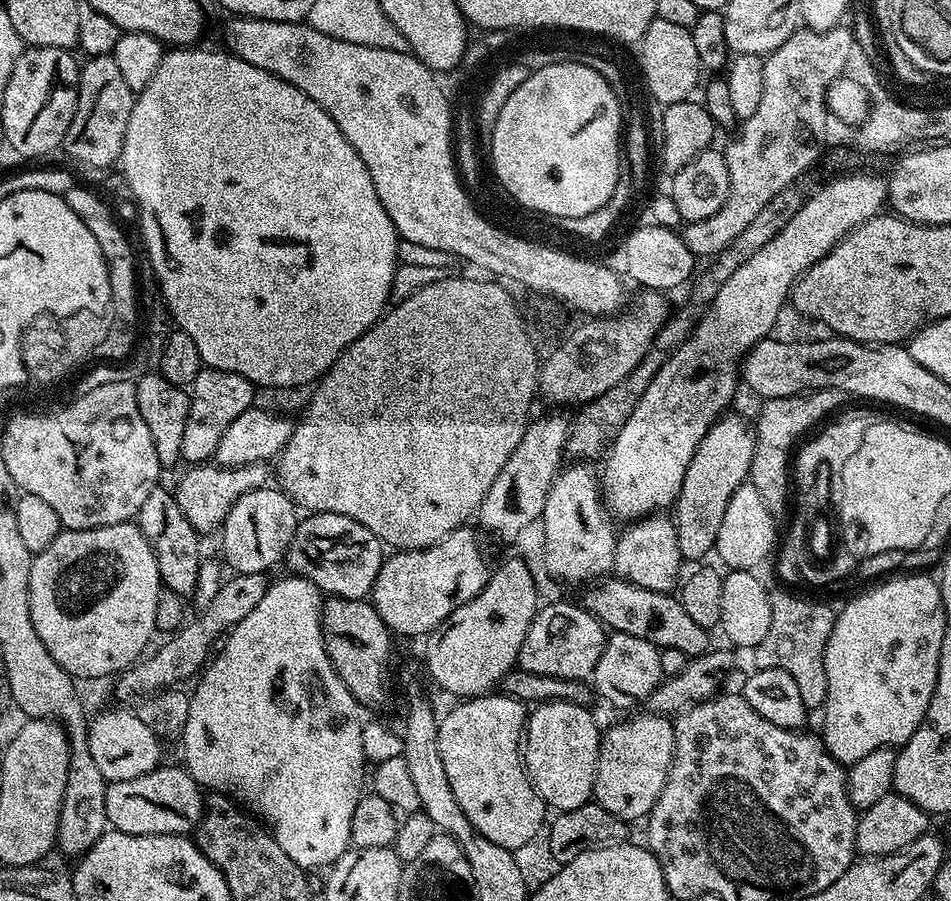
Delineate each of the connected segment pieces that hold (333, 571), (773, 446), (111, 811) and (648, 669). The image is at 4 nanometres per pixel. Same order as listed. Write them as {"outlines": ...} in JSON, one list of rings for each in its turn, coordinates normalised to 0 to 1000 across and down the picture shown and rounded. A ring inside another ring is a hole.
{"outlines":[[[[329,568],[321,572],[312,580],[311,592],[303,607],[301,618],[302,634],[312,639],[321,639],[338,658],[346,663],[358,661],[361,666],[381,666],[390,658],[393,646],[397,642],[397,633],[406,620],[405,605],[385,584],[372,579],[372,575],[364,575],[350,568]]],[[[856,431],[853,435],[840,435],[826,442],[810,442],[800,447],[799,458],[796,459],[795,466],[793,465],[795,494],[785,536],[791,537],[793,544],[797,544],[805,566],[810,566],[810,570],[818,579],[823,578],[823,573],[825,572],[825,576],[831,568],[831,516],[835,511],[835,498],[842,492],[846,482],[853,481],[879,459],[874,457],[881,456],[887,444],[890,445],[890,437],[885,433]]],[[[174,847],[145,863],[117,867],[111,877],[111,908],[123,923],[142,928],[198,926],[215,907],[217,883],[198,853]]],[[[644,701],[636,709],[633,730],[629,730],[629,739],[625,739],[620,758],[630,776],[632,772],[640,777],[648,786],[665,786],[668,781],[676,782],[698,754],[693,719],[679,713],[679,708]]]]}

